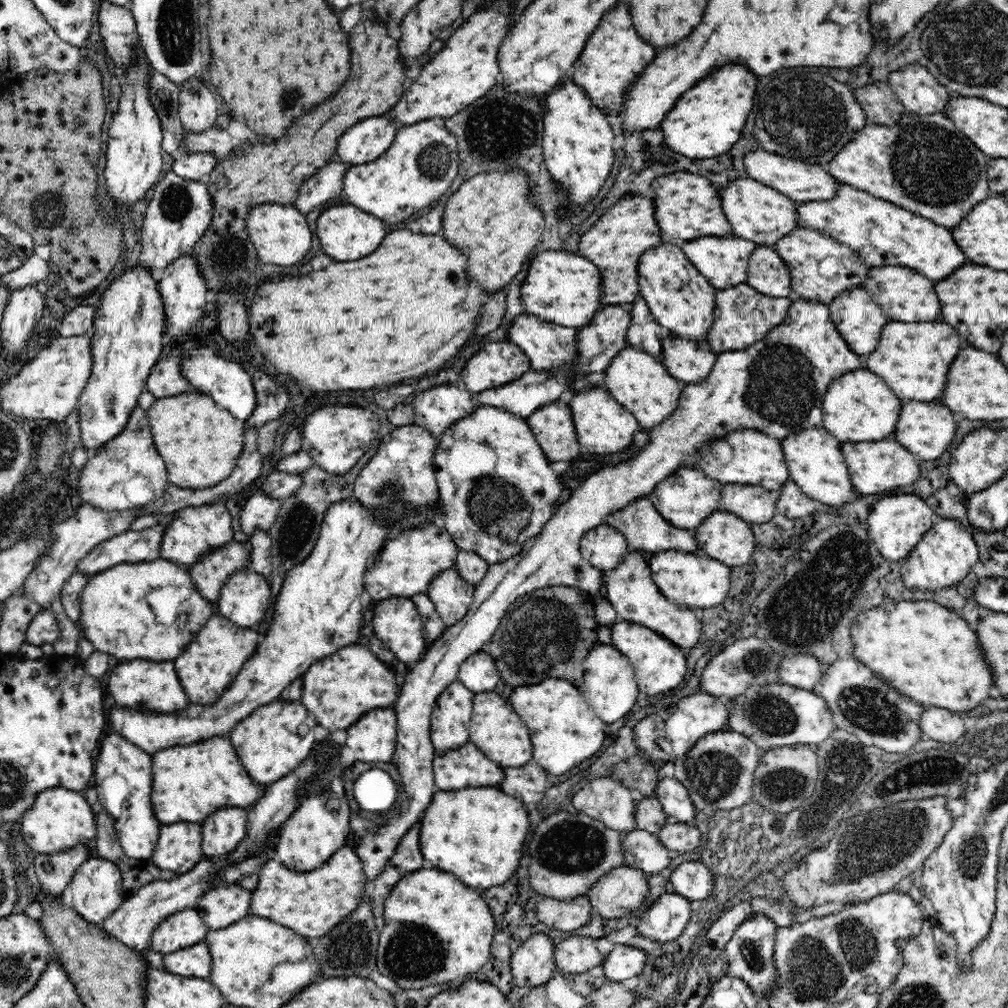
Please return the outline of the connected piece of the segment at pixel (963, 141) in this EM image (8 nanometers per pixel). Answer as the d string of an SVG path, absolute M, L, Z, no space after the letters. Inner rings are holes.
M943 111L936 114L916 114L904 112L894 125L868 123L846 142L840 152L832 158L828 173L838 183L863 190L873 197L893 202L916 215L935 222L938 226L951 229L972 211L976 203L988 198L989 190L986 156Z

